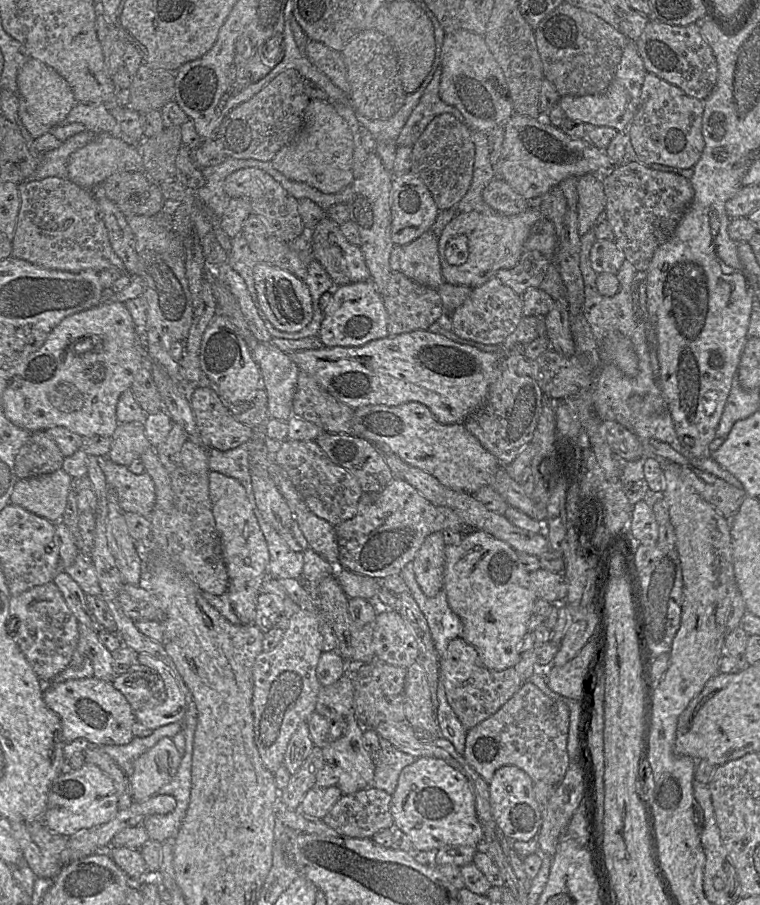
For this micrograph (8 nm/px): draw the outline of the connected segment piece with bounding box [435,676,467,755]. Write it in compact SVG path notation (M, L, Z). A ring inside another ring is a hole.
M441 676L436 690L436 696L438 705L435 713L440 733L453 744L458 753L463 755L467 729L462 725L448 702Z

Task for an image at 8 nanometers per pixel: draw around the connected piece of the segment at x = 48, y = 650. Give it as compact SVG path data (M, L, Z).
M53 581L11 597L9 614L8 631L14 620L13 639L40 680L51 680L70 665L78 645L80 624Z

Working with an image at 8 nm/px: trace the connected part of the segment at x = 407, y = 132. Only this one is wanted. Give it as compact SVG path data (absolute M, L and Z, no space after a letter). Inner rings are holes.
M442 62L436 69L433 78L426 87L424 94L420 98L418 105L412 111L408 121L399 134L396 144L398 147L410 146L417 142L421 137L429 123L438 115L442 113L450 113L457 120L464 122L460 111L445 103L439 95L439 87L442 78Z

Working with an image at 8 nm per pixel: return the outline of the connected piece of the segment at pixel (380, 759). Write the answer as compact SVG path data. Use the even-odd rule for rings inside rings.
M380 738L380 750L375 761L372 786L393 794L401 771L416 761L416 757L397 750L387 740Z

